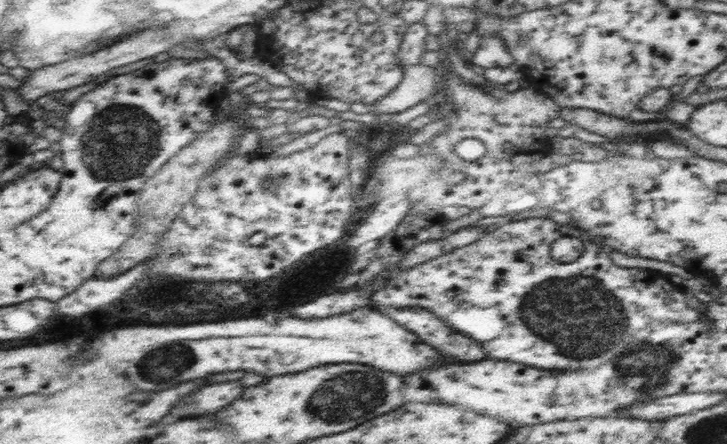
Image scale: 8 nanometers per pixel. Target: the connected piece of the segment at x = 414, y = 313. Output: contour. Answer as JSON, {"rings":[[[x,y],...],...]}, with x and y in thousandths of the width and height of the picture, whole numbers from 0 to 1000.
{"rings":[[[536,694],[531,698],[531,707],[550,734],[569,748],[572,759],[578,757],[580,770],[597,779],[602,793],[613,802],[622,802],[633,815],[660,815],[671,806],[655,766],[633,748],[624,748],[586,694]]]}

